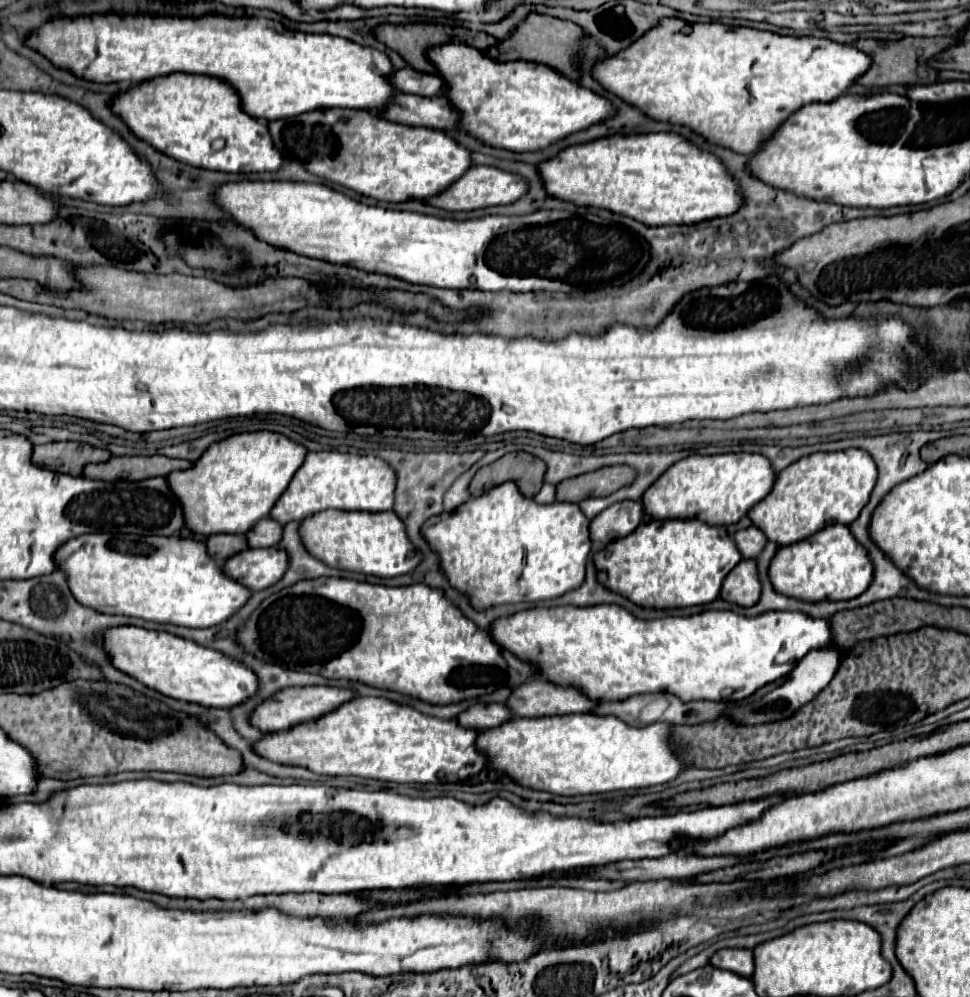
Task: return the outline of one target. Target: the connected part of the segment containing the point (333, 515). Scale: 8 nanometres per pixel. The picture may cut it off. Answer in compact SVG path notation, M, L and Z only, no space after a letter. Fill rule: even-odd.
M324 510L312 514L300 522L302 546L306 552L326 562L332 568L392 578L414 570L420 562L414 546L406 536L402 520L394 512L342 512L342 510Z

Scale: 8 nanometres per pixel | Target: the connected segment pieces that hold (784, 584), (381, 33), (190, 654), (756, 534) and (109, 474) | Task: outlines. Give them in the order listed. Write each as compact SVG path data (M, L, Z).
M826 526L826 530L820 530L802 542L780 546L770 562L768 574L774 590L790 598L806 602L850 600L870 586L872 562L846 526Z
M380 24L372 28L376 40L396 50L408 66L424 74L436 74L436 68L428 62L426 50L452 40L448 28L440 24Z
M116 626L102 632L102 648L116 670L174 700L186 700L212 708L230 708L258 690L256 674L244 664L168 632Z
M750 526L734 534L734 544L738 546L742 558L756 558L756 554L760 554L766 544L766 536L760 530L756 530L756 526Z
M118 456L104 464L90 464L82 470L84 478L94 480L146 480L154 476L166 476L174 470L186 470L192 462L174 460L166 456Z

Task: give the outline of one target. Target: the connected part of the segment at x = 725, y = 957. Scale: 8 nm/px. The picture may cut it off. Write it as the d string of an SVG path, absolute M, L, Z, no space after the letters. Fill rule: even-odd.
M722 948L718 952L712 954L710 964L714 968L722 968L722 970L730 970L738 976L750 978L754 972L754 958L752 958L752 950L738 950L738 948Z

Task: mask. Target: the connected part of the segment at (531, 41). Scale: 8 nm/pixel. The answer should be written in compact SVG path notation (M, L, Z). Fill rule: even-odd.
M530 12L526 16L526 20L522 24L518 24L510 38L498 42L494 46L494 50L498 54L490 54L490 50L486 50L484 54L492 60L500 60L500 62L508 62L508 60L526 60L526 62L536 62L536 64L546 64L554 70L558 70L562 76L576 80L580 74L578 70L570 64L570 46L574 46L578 42L578 38L582 36L582 28L576 26L574 22L566 22L566 20L558 20L552 16L542 16L536 12Z

